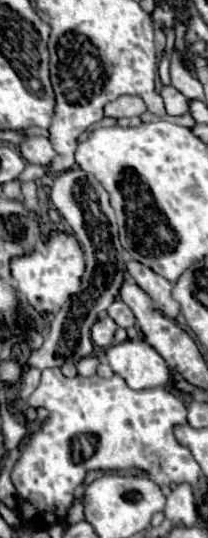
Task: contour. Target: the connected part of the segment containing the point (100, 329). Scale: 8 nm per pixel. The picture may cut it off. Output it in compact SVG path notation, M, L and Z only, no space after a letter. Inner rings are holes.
M109 316L97 320L93 324L93 328L91 328L91 340L93 340L93 344L97 344L101 348L109 348L115 330L117 330L117 324Z

